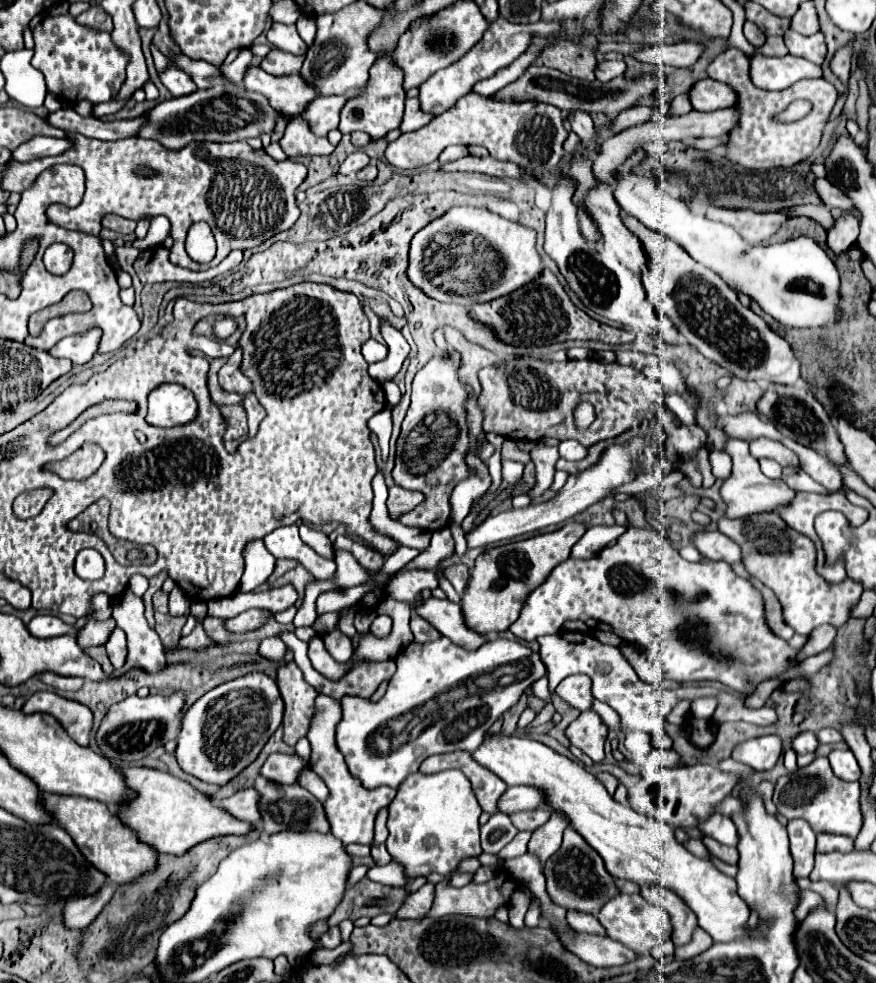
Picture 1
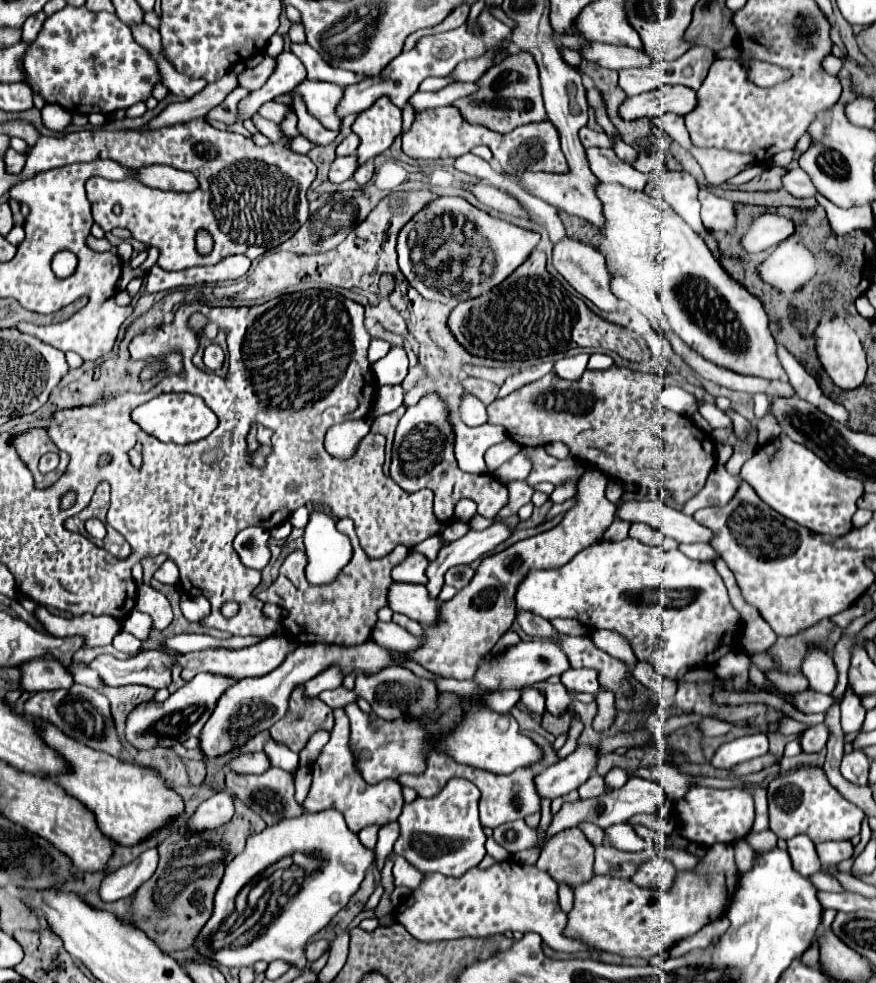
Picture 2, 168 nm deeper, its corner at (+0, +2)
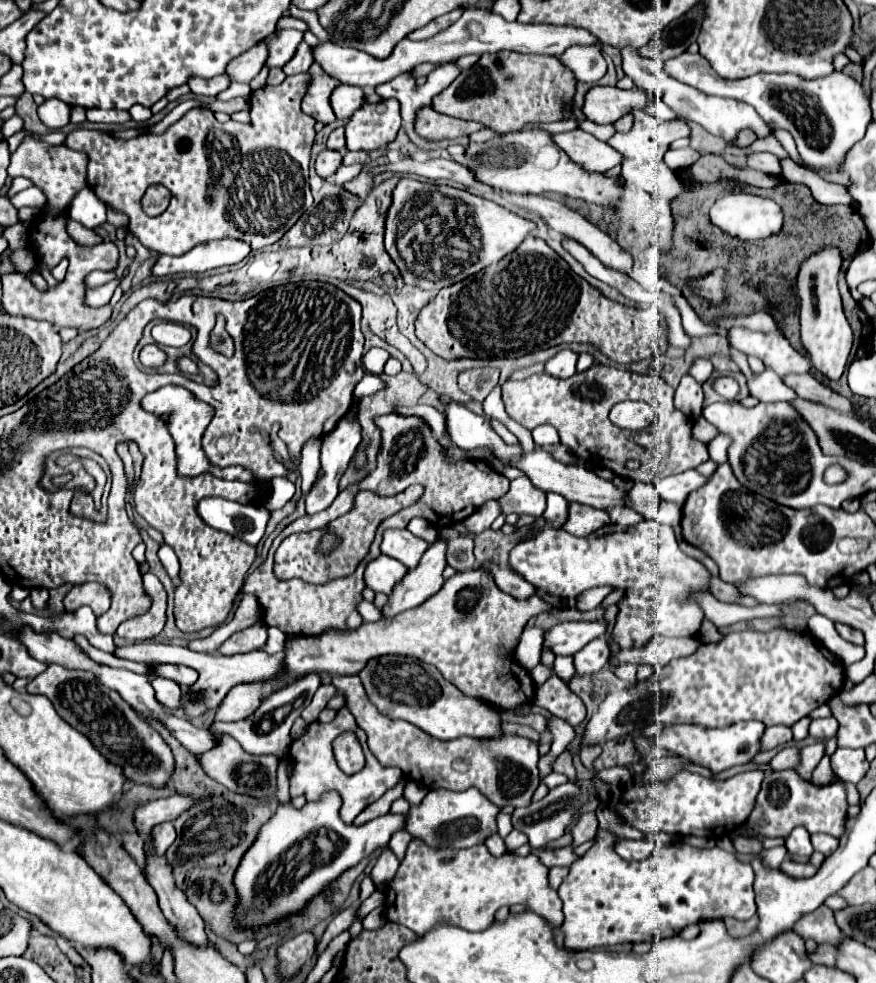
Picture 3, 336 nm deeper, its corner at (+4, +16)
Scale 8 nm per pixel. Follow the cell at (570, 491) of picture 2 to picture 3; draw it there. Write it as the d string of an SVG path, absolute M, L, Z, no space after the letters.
M548 492L548 506L544 510L544 520L550 528L562 528L568 518L568 500L560 494Z

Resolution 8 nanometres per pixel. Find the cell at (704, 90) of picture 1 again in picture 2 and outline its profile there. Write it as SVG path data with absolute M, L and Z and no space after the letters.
M662 86L648 94L626 98L626 102L620 106L620 116L626 120L634 120L640 116L656 118L666 112L684 116L696 108L696 98L696 90L688 86Z

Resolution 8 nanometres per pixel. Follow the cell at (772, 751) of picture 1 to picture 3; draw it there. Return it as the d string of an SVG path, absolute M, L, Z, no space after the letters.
M736 722L724 728L702 728L702 726L680 724L680 726L662 728L662 732L654 738L654 744L670 754L690 760L692 764L700 764L708 768L712 774L718 774L722 770L752 762L754 756L760 752L760 738L764 730L766 726L760 722Z

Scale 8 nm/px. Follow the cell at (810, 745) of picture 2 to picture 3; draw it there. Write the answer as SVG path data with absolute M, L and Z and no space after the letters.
M832 716L832 718L818 718L818 720L812 720L810 724L810 736L818 738L818 740L828 740L828 738L834 738L838 732L838 720Z

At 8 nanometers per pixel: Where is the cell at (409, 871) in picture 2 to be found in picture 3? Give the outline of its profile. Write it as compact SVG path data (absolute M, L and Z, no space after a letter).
M398 832L396 836L392 836L392 840L390 840L390 844L388 844L388 848L398 856L398 858L402 858L404 856L404 852L406 852L406 846L408 846L408 842L412 840L412 836L408 834L408 832Z

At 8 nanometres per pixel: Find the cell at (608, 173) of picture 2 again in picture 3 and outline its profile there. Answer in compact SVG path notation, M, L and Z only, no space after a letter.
M582 130L554 134L552 142L586 172L606 172L622 162L614 148L608 148L606 142L600 142L592 134Z

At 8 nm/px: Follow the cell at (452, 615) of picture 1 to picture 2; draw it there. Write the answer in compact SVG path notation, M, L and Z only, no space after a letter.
M392 584L388 592L388 606L394 612L406 614L408 618L420 622L422 626L436 626L440 622L440 604L428 596L422 584Z

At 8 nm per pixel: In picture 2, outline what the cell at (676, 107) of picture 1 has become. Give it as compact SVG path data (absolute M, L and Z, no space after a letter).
M664 114L664 116L658 116L652 120L658 128L662 128L672 140L680 142L680 140L688 140L688 132L686 132L686 126L684 126L684 118L678 114Z

